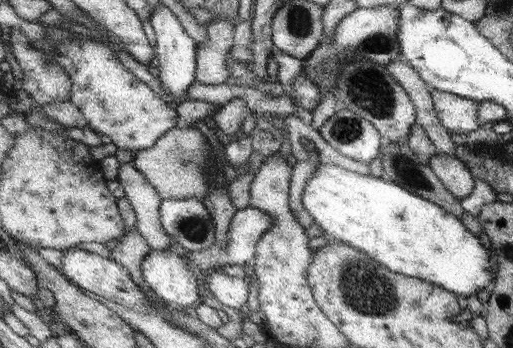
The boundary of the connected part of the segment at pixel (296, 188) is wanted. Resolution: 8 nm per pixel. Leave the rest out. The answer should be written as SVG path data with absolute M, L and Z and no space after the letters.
M297 161L292 168L292 177L289 187L289 207L296 216L297 221L301 221L301 225L305 225L305 227L315 223L311 214L309 214L303 206L302 194L307 185L307 180L313 176L316 168L317 165L309 161Z

